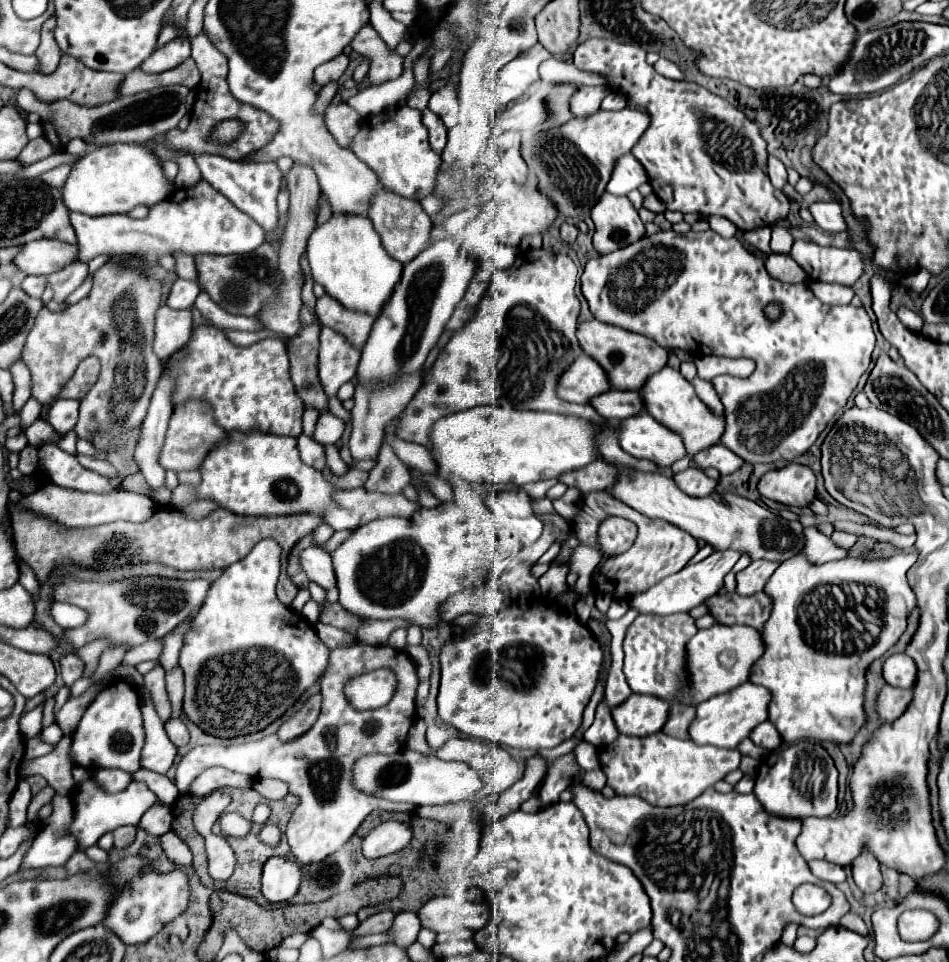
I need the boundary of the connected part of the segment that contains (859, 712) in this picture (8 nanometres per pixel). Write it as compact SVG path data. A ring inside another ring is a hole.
M893 546L892 552L900 554L878 560L844 558L826 564L812 564L806 556L794 556L782 562L766 582L764 592L772 600L772 614L760 630L764 654L752 666L750 682L768 688L772 694L768 720L776 726L784 746L802 738L818 742L832 740L836 744L850 742L864 724L864 668L896 644L900 632L906 628L906 616L916 606L906 572L918 560L914 554L917 550L912 547L908 552L901 552ZM846 584L858 584L858 600Z

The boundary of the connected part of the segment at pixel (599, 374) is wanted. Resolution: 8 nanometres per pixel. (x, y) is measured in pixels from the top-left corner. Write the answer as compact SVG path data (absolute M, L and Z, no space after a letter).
M580 354L558 378L556 394L566 402L588 404L592 396L610 390L606 372L586 354Z

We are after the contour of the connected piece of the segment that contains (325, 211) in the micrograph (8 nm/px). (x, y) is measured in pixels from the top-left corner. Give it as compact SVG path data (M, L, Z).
M321 194L319 198L319 204L320 204L320 212L318 213L318 216L316 219L316 226L319 226L325 223L327 220L329 220L329 218L332 215L330 205L324 194Z

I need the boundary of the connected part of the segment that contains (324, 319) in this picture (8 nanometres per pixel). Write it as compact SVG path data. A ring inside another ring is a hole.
M328 294L318 298L316 314L322 326L328 326L342 334L354 348L362 348L368 340L374 320L370 316L360 316L358 312L348 312L340 302L332 300Z

